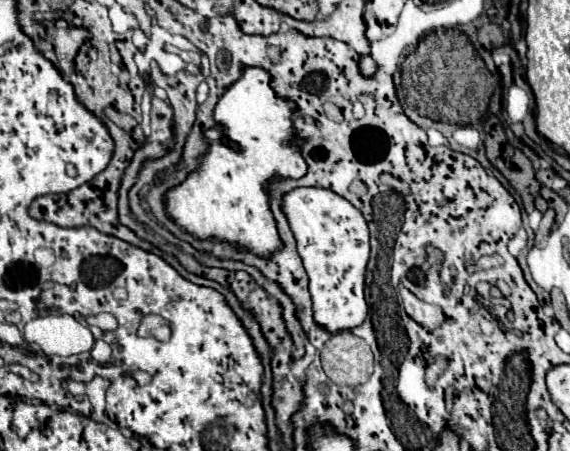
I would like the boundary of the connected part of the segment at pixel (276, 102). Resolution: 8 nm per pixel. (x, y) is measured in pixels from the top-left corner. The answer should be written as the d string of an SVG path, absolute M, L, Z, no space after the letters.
M243 67L241 77L225 89L221 99L215 105L215 125L203 133L209 147L201 155L195 175L187 175L185 181L167 189L165 193L165 211L167 215L189 235L197 239L211 239L211 241L229 241L237 243L239 247L249 247L261 259L271 259L275 251L283 249L283 241L277 231L275 217L269 207L271 193L265 189L271 179L299 179L307 175L307 163L301 155L301 147L297 141L297 131L293 127L293 113L299 109L295 101L279 97L271 87L273 75L263 67Z

